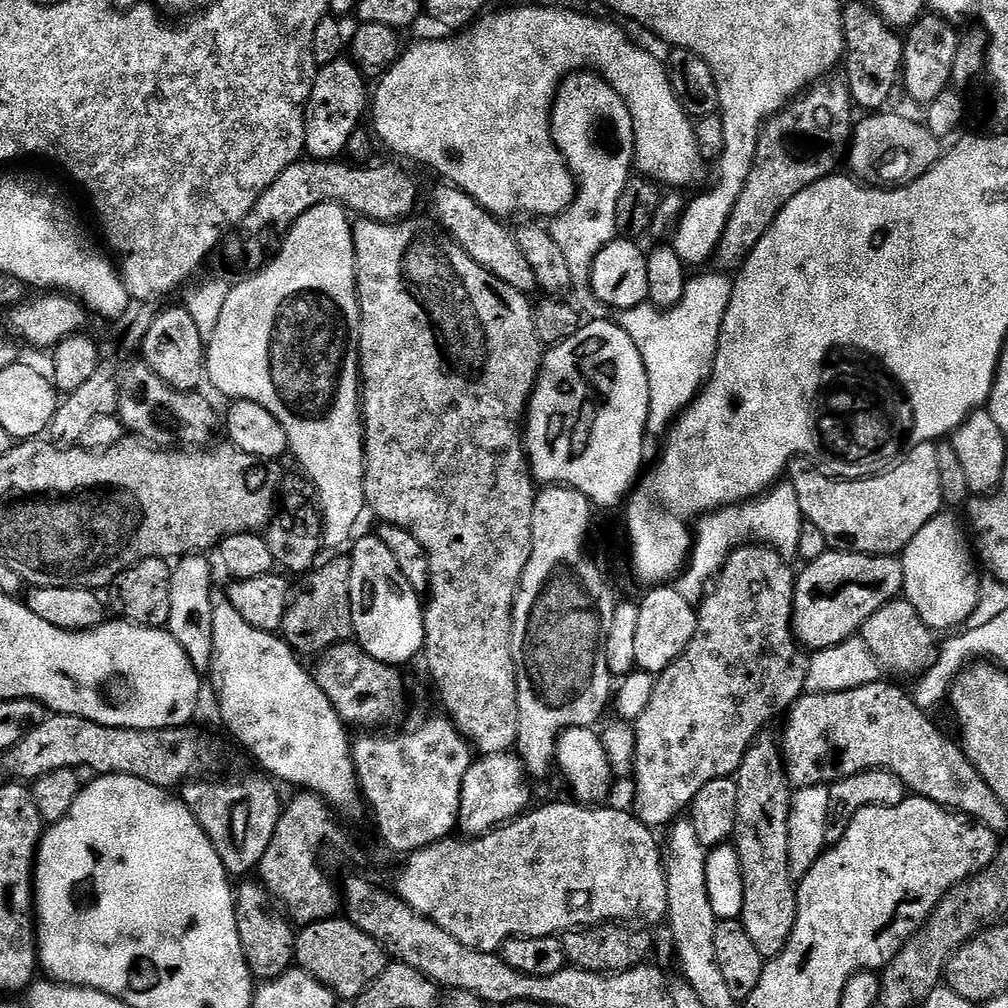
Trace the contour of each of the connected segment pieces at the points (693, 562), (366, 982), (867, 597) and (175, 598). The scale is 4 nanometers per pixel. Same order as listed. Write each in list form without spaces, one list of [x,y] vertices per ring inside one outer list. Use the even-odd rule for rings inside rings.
[[[791,482],[777,483],[759,498],[735,506],[725,506],[699,517],[697,524],[700,525],[694,528],[694,543],[688,563],[674,584],[676,592],[682,594],[686,602],[699,605],[706,595],[706,585],[719,576],[728,555],[745,544],[763,544],[785,558],[795,557],[798,553],[798,538],[805,522],[802,506],[798,506],[798,494],[794,494]]]
[[[346,918],[305,924],[296,938],[295,967],[318,978],[318,982],[322,982],[322,986],[329,988],[341,1001],[356,1001],[388,969],[389,963],[390,957],[382,945],[374,942],[370,934],[358,930],[358,926]]]
[[[829,550],[803,567],[804,573],[796,577],[792,630],[797,641],[812,652],[853,639],[866,618],[878,614],[890,601],[901,599],[904,591],[904,561],[896,556]]]
[[[204,554],[185,556],[175,565],[170,582],[170,618],[166,628],[186,650],[190,662],[198,670],[212,667],[214,650],[214,602],[212,601],[212,568]]]

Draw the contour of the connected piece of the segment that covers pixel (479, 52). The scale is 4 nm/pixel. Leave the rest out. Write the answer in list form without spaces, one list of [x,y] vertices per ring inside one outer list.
[[[508,8],[505,12],[492,12],[489,11],[487,14],[481,15],[480,19],[476,21],[475,24],[463,29],[459,34],[452,34],[449,40],[424,40],[421,44],[416,44],[413,48],[405,47],[403,51],[401,51],[400,57],[394,62],[394,66],[390,66],[390,70],[385,74],[385,76],[381,76],[379,80],[375,81],[374,84],[374,91],[371,93],[370,96],[370,120],[372,116],[372,128],[371,131],[374,133],[376,131],[375,139],[379,141],[381,140],[382,143],[385,144],[386,147],[389,148],[390,151],[393,152],[396,156],[409,156],[410,159],[413,160],[416,164],[429,164],[430,167],[433,168],[436,172],[448,172],[448,176],[453,185],[455,187],[462,189],[466,194],[470,194],[473,198],[482,205],[487,212],[491,212],[493,216],[497,218],[508,218],[504,216],[516,216],[519,212],[529,212],[529,217],[532,218],[544,218],[540,216],[548,216],[547,218],[555,218],[560,215],[560,213],[565,212],[570,205],[572,205],[573,200],[576,199],[576,193],[578,191],[578,181],[574,175],[573,169],[569,167],[566,163],[564,156],[560,153],[559,149],[556,148],[556,144],[554,142],[554,138],[551,134],[551,120],[552,120],[552,106],[553,100],[556,97],[556,92],[560,88],[561,81],[566,79],[568,75],[572,72],[579,72],[581,70],[591,70],[595,73],[599,73],[599,76],[603,78],[606,83],[614,88],[622,96],[622,98],[626,102],[626,106],[629,107],[630,114],[633,116],[633,126],[634,126],[634,134],[636,135],[636,152],[635,152],[635,167],[638,169],[639,175],[647,176],[650,180],[655,180],[657,184],[661,186],[667,186],[669,189],[672,190],[685,190],[684,188],[692,188],[695,184],[700,184],[704,180],[704,167],[706,167],[706,161],[704,159],[704,155],[700,153],[700,147],[698,146],[698,142],[696,141],[696,124],[694,123],[693,117],[689,116],[688,112],[685,108],[681,106],[678,102],[678,98],[674,94],[674,90],[670,86],[670,78],[668,77],[668,70],[663,59],[659,60],[656,56],[651,56],[650,53],[647,52],[644,48],[639,48],[638,45],[635,44],[634,41],[631,40],[630,37],[627,36],[626,33],[623,32],[622,29],[619,28],[616,24],[611,24],[608,20],[595,20],[592,16],[583,16],[580,12],[567,12],[564,8]]]

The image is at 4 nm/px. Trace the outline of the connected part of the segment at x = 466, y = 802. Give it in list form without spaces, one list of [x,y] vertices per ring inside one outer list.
[[[519,755],[480,756],[472,763],[470,770],[466,770],[466,778],[462,782],[459,831],[468,838],[484,836],[525,815],[533,803],[528,783],[530,777]]]

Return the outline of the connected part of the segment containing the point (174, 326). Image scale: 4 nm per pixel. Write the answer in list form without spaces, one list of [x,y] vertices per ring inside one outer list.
[[[187,307],[168,308],[165,312],[156,312],[152,318],[150,330],[142,345],[143,363],[149,370],[158,374],[162,382],[166,382],[179,392],[195,392],[206,380],[206,341],[198,334],[198,325],[190,318]]]

